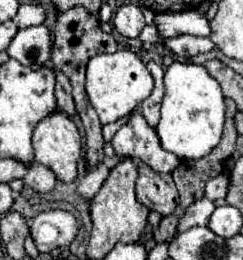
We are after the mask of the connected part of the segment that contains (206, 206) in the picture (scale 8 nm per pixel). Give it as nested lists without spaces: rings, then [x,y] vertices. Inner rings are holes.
[[[207,197],[195,201],[193,205],[187,207],[185,215],[181,217],[181,221],[179,221],[179,225],[177,225],[177,233],[183,233],[183,231],[187,231],[187,229],[191,229],[191,227],[195,227],[195,225],[207,225],[207,223],[209,223],[209,217],[211,217],[211,213],[213,213],[213,209],[215,209],[215,205],[213,205],[213,201],[207,199]]]

